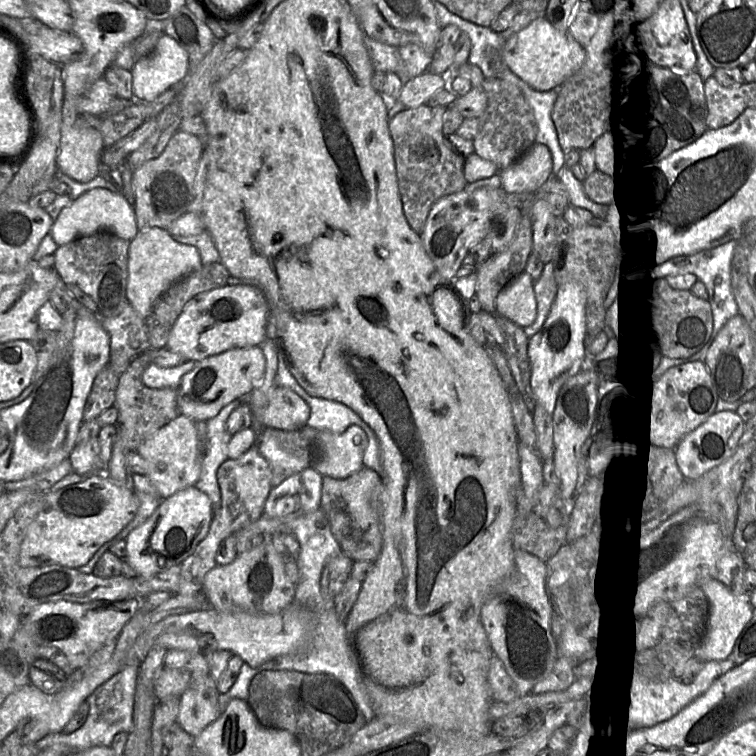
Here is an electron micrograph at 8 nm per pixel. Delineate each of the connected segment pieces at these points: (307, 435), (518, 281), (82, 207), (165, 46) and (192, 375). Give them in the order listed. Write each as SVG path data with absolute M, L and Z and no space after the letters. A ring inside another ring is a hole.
M305 426L301 436L311 446L312 465L322 475L343 479L361 470L367 437L359 426L350 426L341 434Z
M525 272L514 276L496 297L495 315L505 317L521 327L530 325L536 316L533 283Z
M94 188L65 206L54 220L49 234L58 246L65 245L74 239L96 232L107 232L128 241L139 233L135 210L120 192L112 192L105 188Z
M162 34L154 50L137 60L130 71L134 98L151 101L188 77L188 53L173 38Z
M260 346L235 348L196 362L177 387L177 407L180 415L195 422L208 421L236 399L245 399L263 379L266 359Z

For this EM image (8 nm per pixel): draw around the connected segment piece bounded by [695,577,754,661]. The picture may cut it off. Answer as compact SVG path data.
M715 577L704 579L700 584L710 605L710 615L706 636L702 644L695 649L695 657L705 661L719 661L730 658L734 643L750 621L754 607L747 596L734 595L722 582Z

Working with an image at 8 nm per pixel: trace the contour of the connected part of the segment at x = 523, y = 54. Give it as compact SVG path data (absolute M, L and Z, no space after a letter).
M539 16L504 44L501 60L532 90L543 93L557 90L562 83L575 75L585 61L585 51L567 33L559 32L544 16Z

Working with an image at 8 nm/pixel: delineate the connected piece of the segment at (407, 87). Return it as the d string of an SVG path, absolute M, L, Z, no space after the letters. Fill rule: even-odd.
M426 71L404 84L397 101L405 108L416 108L426 104L432 95L445 89L447 85L446 76L434 75Z

